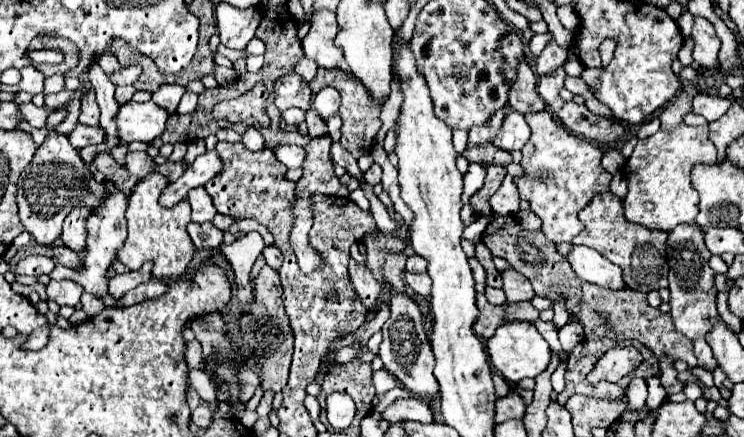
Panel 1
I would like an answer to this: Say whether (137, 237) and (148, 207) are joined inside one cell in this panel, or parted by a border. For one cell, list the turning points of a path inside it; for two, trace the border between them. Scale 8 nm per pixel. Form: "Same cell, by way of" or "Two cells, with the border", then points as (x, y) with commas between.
Same cell, by way of (147, 224)

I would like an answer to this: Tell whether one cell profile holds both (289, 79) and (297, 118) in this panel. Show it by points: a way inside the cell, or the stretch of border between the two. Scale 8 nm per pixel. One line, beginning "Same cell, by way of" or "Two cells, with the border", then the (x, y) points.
Two cells, with the border (281, 113), (284, 113), (286, 110), (293, 107), (298, 107), (306, 111)

